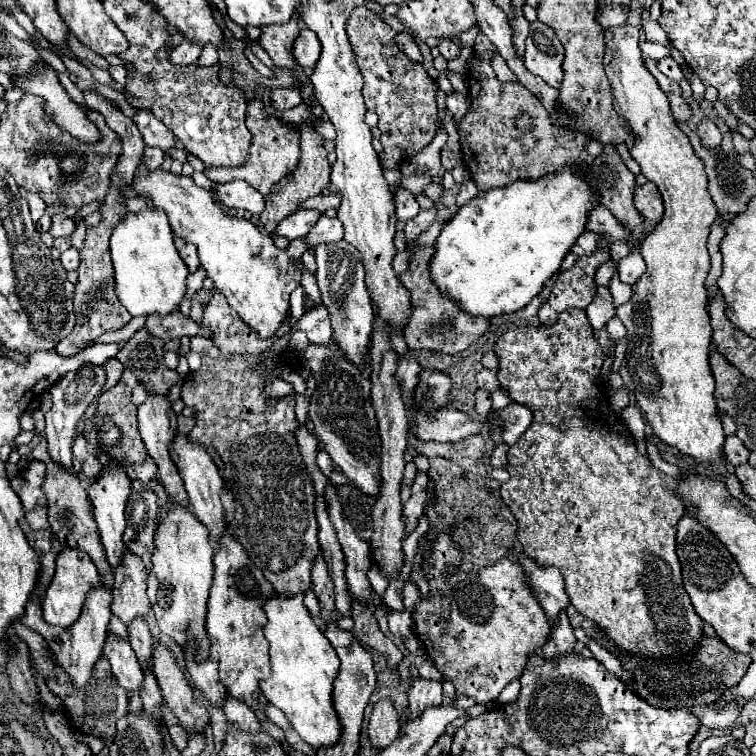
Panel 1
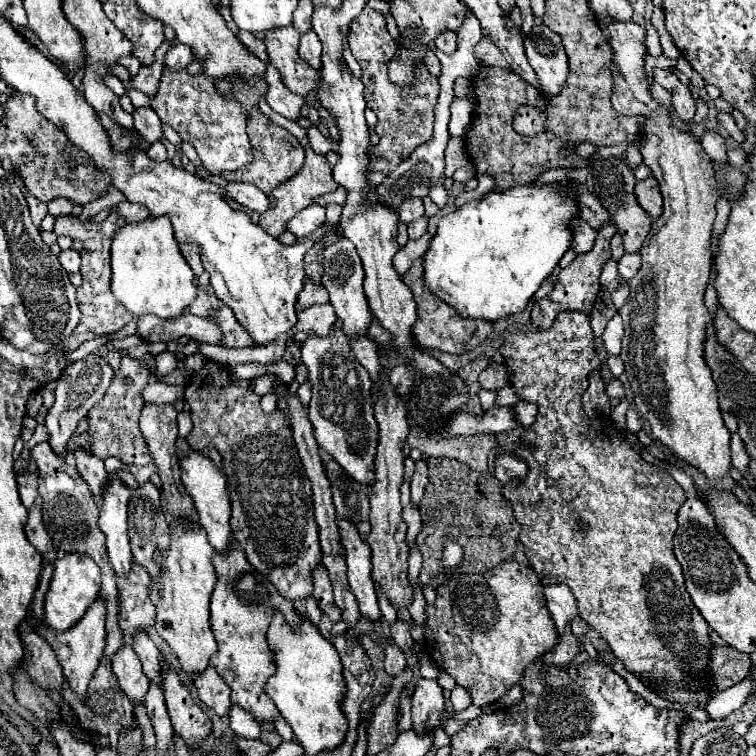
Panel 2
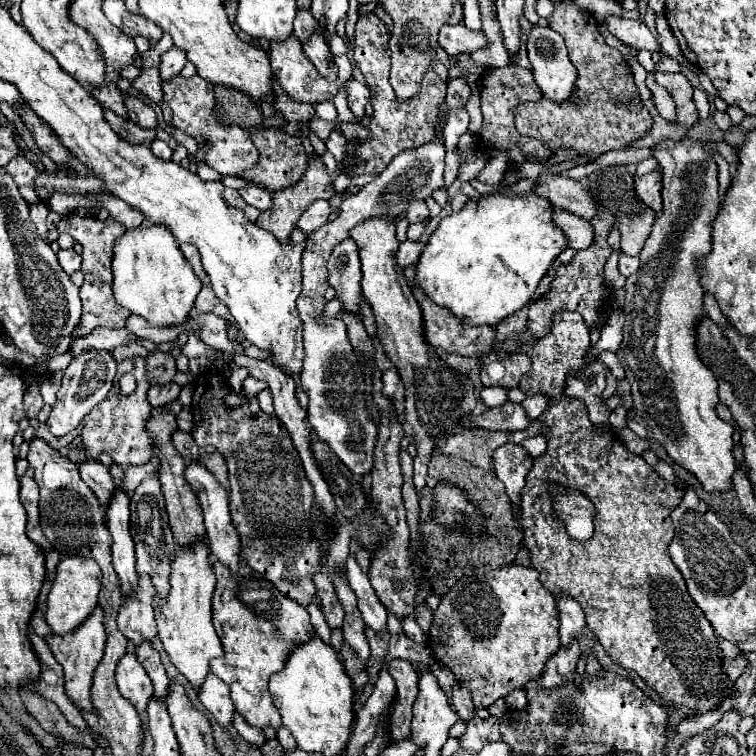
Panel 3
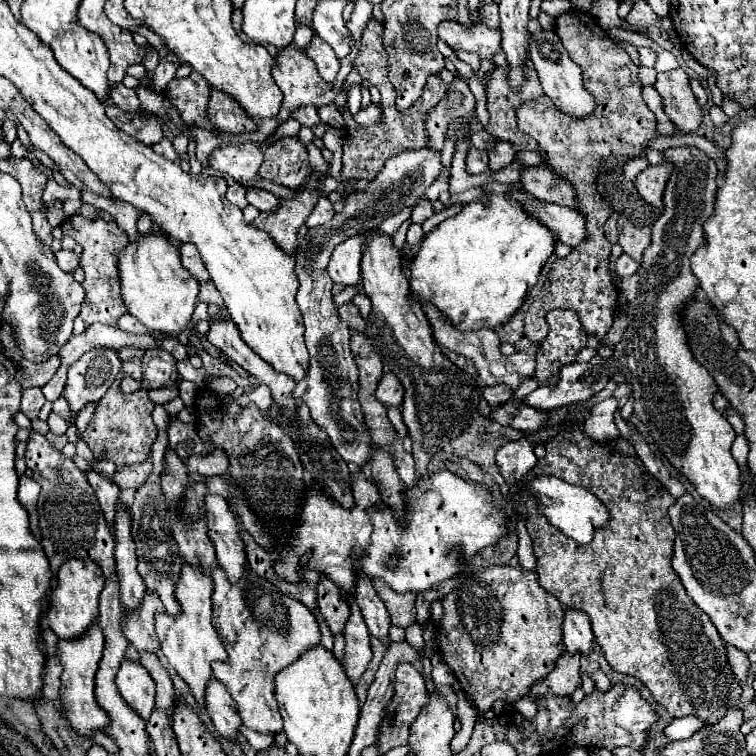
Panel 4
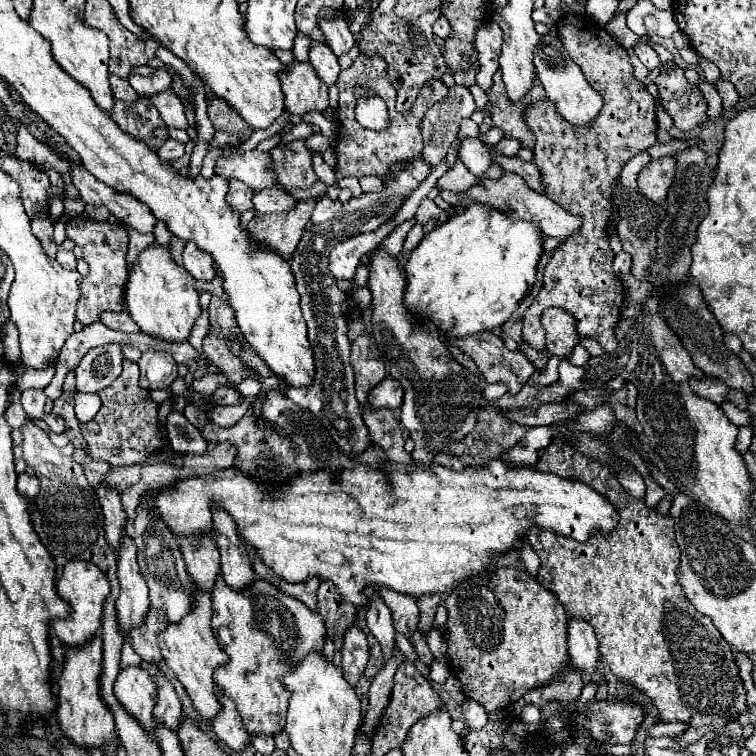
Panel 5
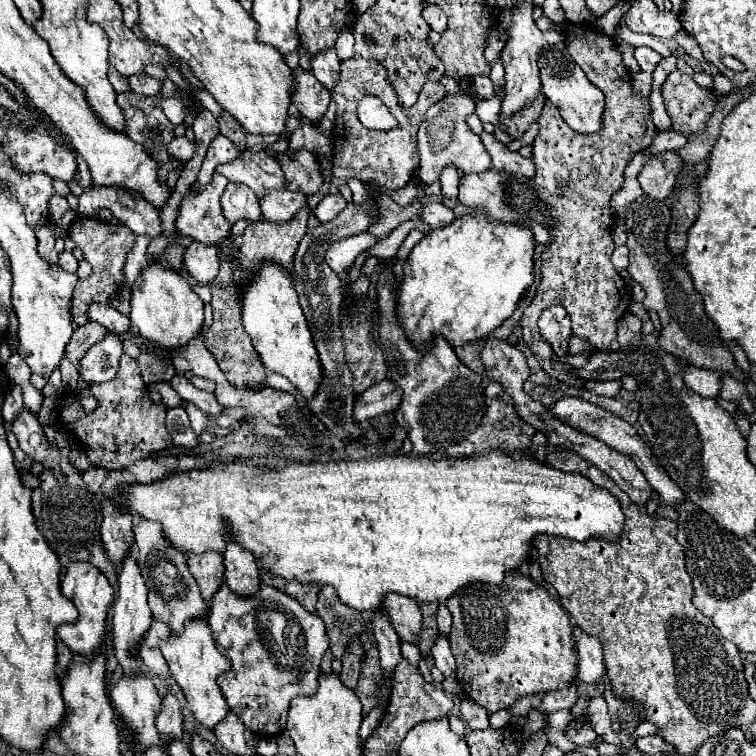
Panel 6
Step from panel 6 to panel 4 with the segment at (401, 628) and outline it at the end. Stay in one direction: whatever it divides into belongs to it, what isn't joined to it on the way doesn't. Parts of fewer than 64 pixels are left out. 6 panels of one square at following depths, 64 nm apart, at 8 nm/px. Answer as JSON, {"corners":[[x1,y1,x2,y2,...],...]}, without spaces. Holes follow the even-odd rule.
{"corners":[[372,578,374,590,378,592,378,596,382,598,384,606,388,608,390,616,392,616,392,624,406,628,416,620,416,608,414,608,414,592,406,592,406,594,398,594,394,592,384,580,376,580]]}

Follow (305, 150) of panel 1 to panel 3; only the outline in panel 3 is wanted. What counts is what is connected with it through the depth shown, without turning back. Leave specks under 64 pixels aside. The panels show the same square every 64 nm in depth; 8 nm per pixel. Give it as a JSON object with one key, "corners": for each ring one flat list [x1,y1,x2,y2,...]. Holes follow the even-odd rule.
{"corners":[[308,156,308,168,306,168,306,172,302,174,302,178,300,178,296,184,292,184,292,186,288,186,288,188,284,188,284,190,274,192,274,194,272,194,272,206,270,206,266,212,260,212,256,224,258,224,260,228,272,232,272,234,278,238,278,242,284,242,284,244,286,244,286,242,290,242,290,232,294,230,294,224,298,222,298,216,302,216,302,212,304,212,314,200,320,200,320,198,328,200,328,198,332,198,332,194,336,194,336,192,334,192,334,178,328,174,326,164,322,162,320,156]]}

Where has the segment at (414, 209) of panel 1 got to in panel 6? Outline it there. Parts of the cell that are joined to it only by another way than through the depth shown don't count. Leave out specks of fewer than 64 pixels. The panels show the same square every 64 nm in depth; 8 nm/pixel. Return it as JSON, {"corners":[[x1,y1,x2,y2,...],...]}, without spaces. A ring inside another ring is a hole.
{"corners":[[428,202,420,208,418,218,426,222,430,228,442,228,454,220,454,212,438,202]]}

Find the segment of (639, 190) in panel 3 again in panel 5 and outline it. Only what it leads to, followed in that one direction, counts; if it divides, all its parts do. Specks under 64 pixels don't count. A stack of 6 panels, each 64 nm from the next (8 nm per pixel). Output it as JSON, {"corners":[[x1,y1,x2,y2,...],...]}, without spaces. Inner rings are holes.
{"corners":[[662,156,652,160,640,174,638,174,638,190,642,196,652,200,654,204,662,204,666,200,666,192,672,184,676,172,674,156]]}

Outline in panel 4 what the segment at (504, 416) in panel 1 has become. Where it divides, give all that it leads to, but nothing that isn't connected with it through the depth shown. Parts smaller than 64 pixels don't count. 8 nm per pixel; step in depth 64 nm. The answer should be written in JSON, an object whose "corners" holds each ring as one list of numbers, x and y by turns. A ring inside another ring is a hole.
{"corners":[[692,146,668,148,664,150,664,160,672,164,672,174,664,190,664,212,652,226,652,244,644,250,638,272,624,278,620,284,620,292,624,292,624,298,628,300,628,328,622,336,622,342,614,348,610,360,594,356,587,363,568,364,566,368,562,368,558,386,538,386,532,394,524,398,524,402,540,412,550,412,572,402,584,402,604,389,616,368,622,370,634,390,634,414,648,426,648,432,656,446,660,446,670,464,696,486,698,494,704,500,722,508,740,500,740,468,730,454,730,446,736,434,730,422,712,406,712,398,718,392,718,386,710,372,694,360,686,340,686,330,682,326,682,310,688,306,686,302,690,302,698,290,698,278,690,270,690,256,706,244,702,224,714,214,718,166,702,150]]}

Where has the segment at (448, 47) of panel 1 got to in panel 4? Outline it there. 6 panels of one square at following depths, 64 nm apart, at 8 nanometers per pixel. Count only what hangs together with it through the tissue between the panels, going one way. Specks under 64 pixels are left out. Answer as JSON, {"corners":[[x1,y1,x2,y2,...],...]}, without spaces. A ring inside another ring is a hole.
{"corners":[[442,22,438,26,438,34,440,40,446,42,454,52,478,52,484,60,492,60,492,56,500,48,500,32,490,30,484,24,462,26,458,22]]}

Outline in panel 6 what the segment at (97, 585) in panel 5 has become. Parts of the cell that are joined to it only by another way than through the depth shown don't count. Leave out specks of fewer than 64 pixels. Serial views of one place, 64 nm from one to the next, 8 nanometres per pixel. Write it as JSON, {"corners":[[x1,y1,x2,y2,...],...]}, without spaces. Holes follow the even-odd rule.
{"corners":[[72,562,60,580,60,590,62,590,62,596,66,596,68,600,74,602,74,606,78,610,78,620,72,624,58,626,56,632,58,632,60,640,72,652,92,658,96,654,96,650,102,648,102,634,106,632,106,616,108,616,110,604,114,600,114,590,108,584,106,576,90,562]]}

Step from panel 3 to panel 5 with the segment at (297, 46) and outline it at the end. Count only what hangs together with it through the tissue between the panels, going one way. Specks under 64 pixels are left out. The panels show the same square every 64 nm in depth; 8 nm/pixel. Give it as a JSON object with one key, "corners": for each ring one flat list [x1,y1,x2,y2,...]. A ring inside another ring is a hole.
{"corners":[[294,60,294,64,284,68,278,78,280,78,280,84,282,84,282,92,286,96,286,100,284,100,284,110,286,112,302,116,302,114,312,112,312,110,324,112,328,108,328,86,318,78,318,74,316,74,316,70,312,68,310,62]]}

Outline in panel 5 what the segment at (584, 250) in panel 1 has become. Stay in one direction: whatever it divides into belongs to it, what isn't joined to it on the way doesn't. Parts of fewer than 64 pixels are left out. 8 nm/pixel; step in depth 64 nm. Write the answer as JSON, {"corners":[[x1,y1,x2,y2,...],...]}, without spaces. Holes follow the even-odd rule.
{"corners":[[508,172,504,178,500,178,500,180,482,180,482,184,472,186,470,190,466,190,466,192,462,192,462,194,446,194,446,192,444,192,444,196,448,197,441,198,450,204,456,204,460,198,468,198,468,200,472,200,472,202,490,204,492,208,500,208,500,210,504,210,504,212,512,212,512,210,514,210,520,218,538,222,544,234,548,234,548,236,552,236,552,238,558,238,558,240,564,240,564,242,566,242,570,236,574,236,574,234,578,232,578,228,582,226,582,220,580,220,578,216,570,214,570,212,564,210,560,204,556,204,554,200,550,200,548,196,536,194,534,190,526,188,526,182,524,182,518,174,510,174,510,172]]}

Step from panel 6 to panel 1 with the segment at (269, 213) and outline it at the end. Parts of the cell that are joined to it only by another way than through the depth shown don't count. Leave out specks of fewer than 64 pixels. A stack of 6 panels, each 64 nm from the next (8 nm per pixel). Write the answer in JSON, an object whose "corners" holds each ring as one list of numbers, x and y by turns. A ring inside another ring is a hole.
{"corners":[[232,180,226,184,216,184,212,186,214,190,214,200,224,206,226,210,244,210,248,214,260,214,264,208,264,196,250,188,244,180]]}

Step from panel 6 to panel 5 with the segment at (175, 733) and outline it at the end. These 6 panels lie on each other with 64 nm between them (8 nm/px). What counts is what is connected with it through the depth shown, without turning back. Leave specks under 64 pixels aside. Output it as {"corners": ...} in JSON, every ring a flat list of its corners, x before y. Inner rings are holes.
{"corners":[[164,672,156,674,156,686,158,686,158,698,154,706,154,718,176,732,182,712,180,712,180,700,174,692,174,686,166,680]]}

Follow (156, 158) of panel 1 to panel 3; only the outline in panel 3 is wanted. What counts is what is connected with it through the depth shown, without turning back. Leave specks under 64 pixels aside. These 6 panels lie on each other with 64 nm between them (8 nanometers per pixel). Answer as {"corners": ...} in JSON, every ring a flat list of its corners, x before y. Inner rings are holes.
{"corners":[[154,140,152,146,150,146,150,150,152,150,154,156,158,156,158,158,162,158,162,160,172,160,172,150,170,150,168,144,162,142,162,140]]}

